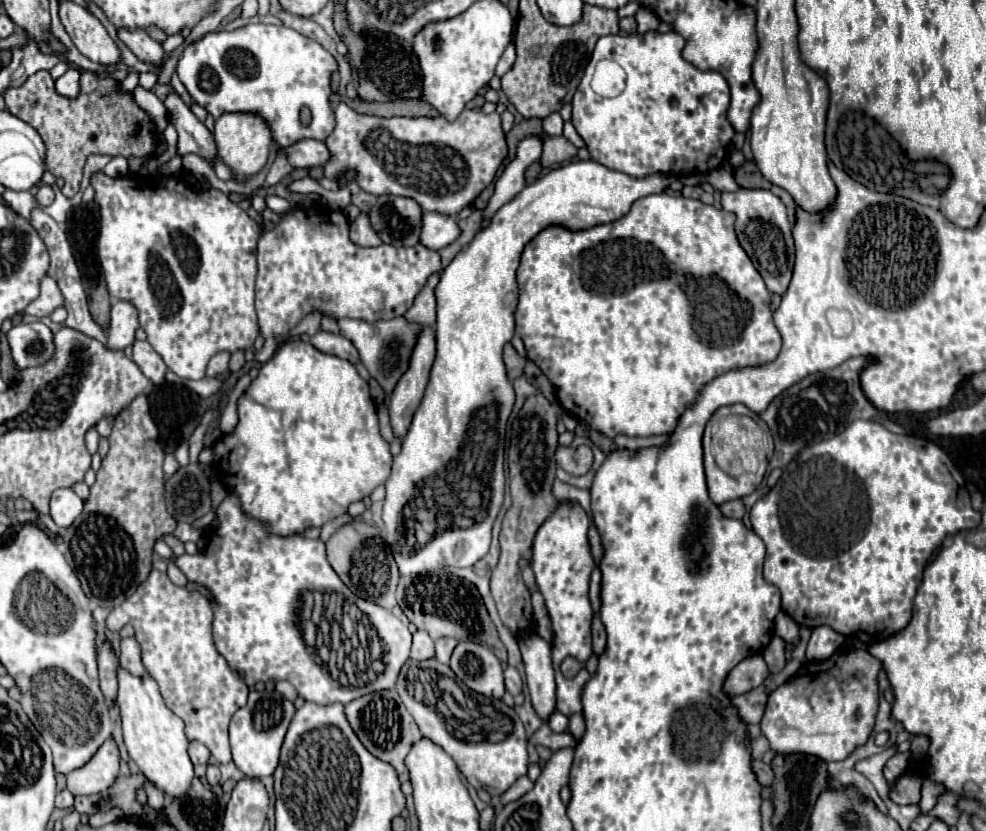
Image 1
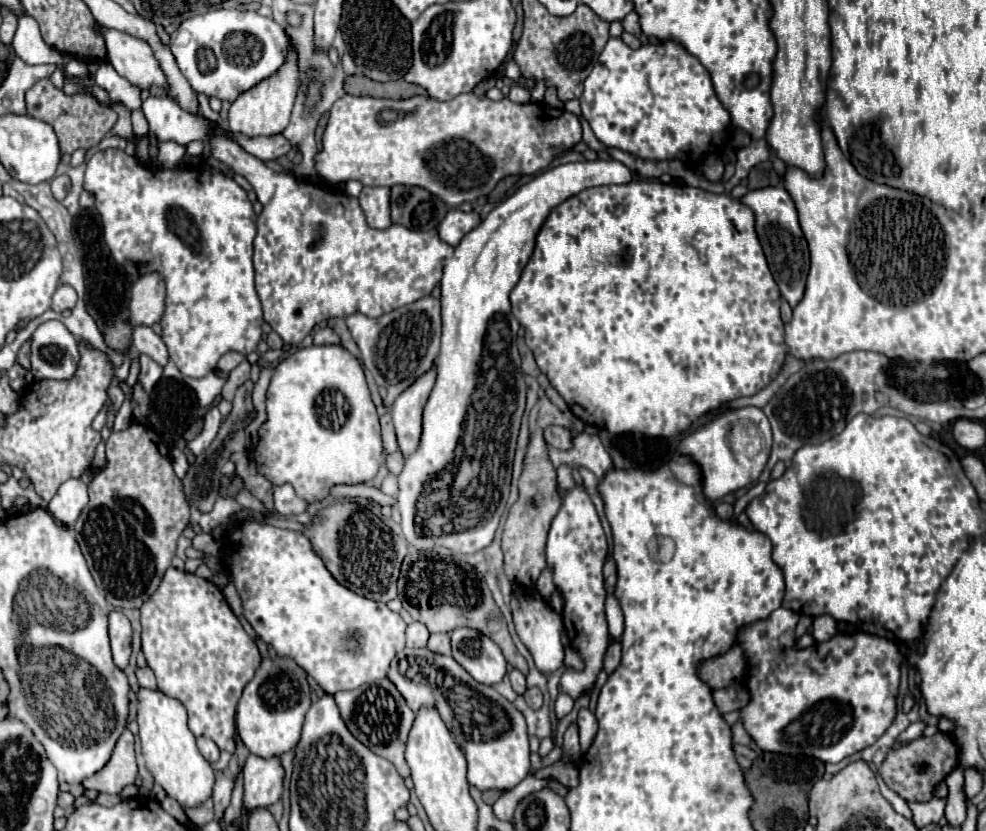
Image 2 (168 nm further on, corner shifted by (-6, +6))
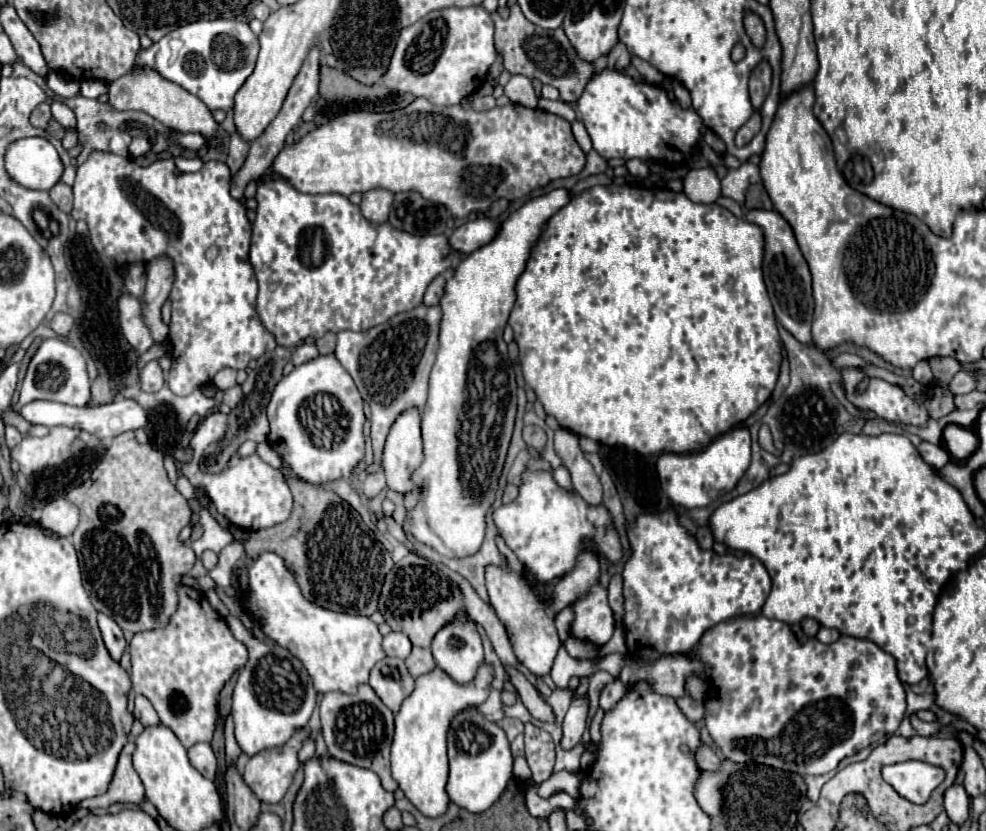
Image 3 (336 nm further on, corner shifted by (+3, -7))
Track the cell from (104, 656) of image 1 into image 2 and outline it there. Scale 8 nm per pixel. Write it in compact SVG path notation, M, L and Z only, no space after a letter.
M110 611L110 645L114 663L120 669L128 667L128 659L132 653L132 627L128 617L122 611Z

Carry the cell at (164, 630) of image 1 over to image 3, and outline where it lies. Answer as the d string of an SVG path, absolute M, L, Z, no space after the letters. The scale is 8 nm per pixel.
M177 586L179 608L163 628L137 632L129 644L131 682L137 694L151 700L161 724L171 728L185 748L197 742L211 742L217 726L217 702L227 680L243 670L249 652L233 638L227 622L211 608L203 592L191 586Z

